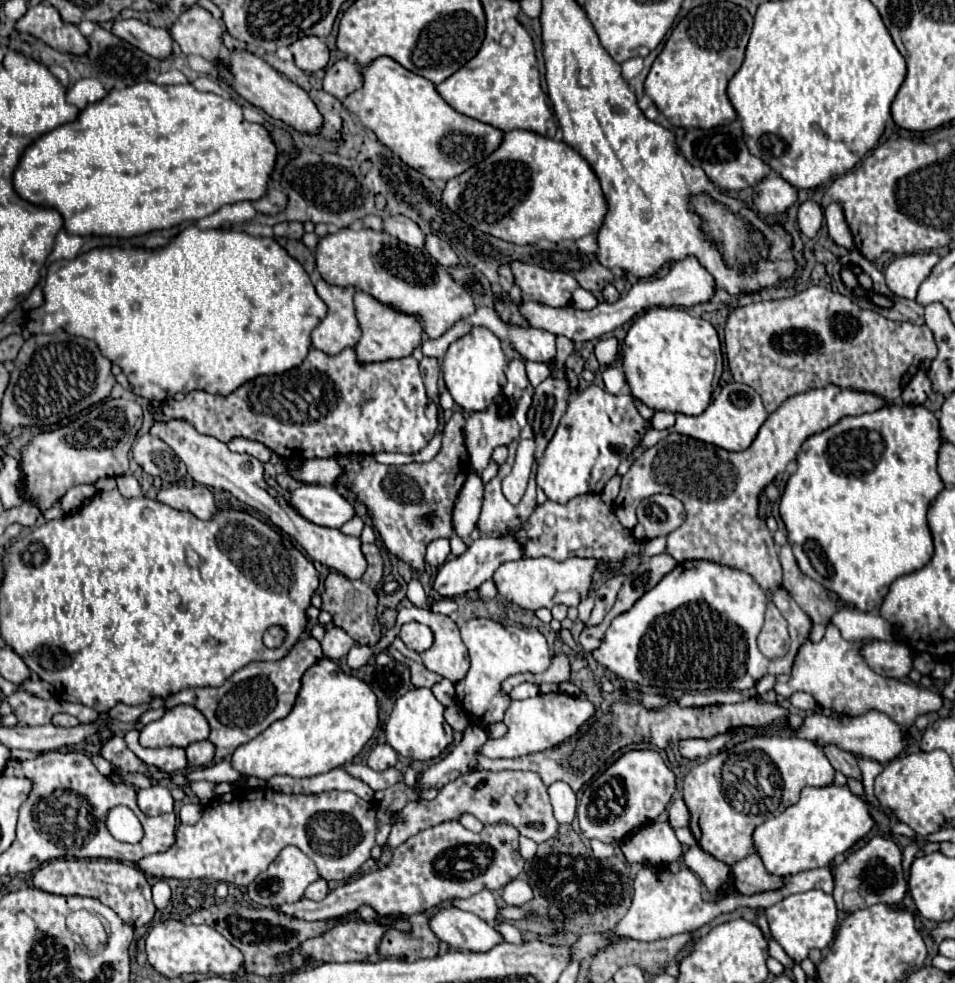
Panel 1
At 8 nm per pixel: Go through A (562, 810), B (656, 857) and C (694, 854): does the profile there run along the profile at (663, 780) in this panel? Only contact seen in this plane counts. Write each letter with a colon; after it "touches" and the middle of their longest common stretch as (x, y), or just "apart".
A: touches (576, 806)
B: touches (636, 829)
C: apart

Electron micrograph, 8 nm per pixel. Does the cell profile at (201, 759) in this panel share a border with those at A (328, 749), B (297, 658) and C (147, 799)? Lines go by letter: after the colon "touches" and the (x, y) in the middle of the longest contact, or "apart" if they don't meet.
A: apart
B: touches (213, 757)
C: apart

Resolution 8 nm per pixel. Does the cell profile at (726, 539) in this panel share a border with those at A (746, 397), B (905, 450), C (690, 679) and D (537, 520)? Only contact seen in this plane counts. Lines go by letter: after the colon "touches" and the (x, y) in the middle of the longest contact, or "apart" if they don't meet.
A: touches (720, 446)
B: touches (834, 424)
C: touches (765, 603)
D: touches (619, 520)

